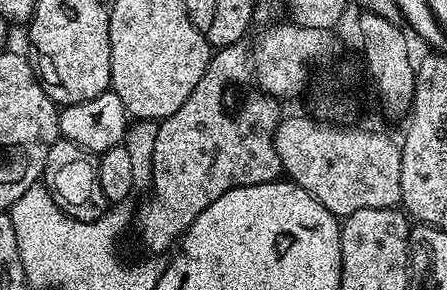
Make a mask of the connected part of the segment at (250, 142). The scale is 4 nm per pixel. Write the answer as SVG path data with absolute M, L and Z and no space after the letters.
M247 42L235 43L229 47L221 47L208 60L208 68L206 73L202 73L202 81L198 81L198 85L194 85L194 93L190 93L190 97L186 97L186 101L182 101L182 109L178 109L178 113L174 113L170 117L159 120L156 136L154 137L154 153L152 154L152 182L148 196L144 199L144 204L137 211L134 211L134 231L140 234L140 243L145 247L148 253L164 253L168 246L175 244L177 240L183 236L188 227L198 217L198 213L202 213L202 209L206 209L210 205L214 205L214 201L218 201L218 197L222 197L222 193L226 193L230 189L238 189L246 185L262 185L263 183L274 183L281 178L282 166L278 157L278 149L276 148L276 127L281 123L282 110L280 111L281 100L274 95L266 95L259 89L254 87L254 72L250 66L250 47Z

